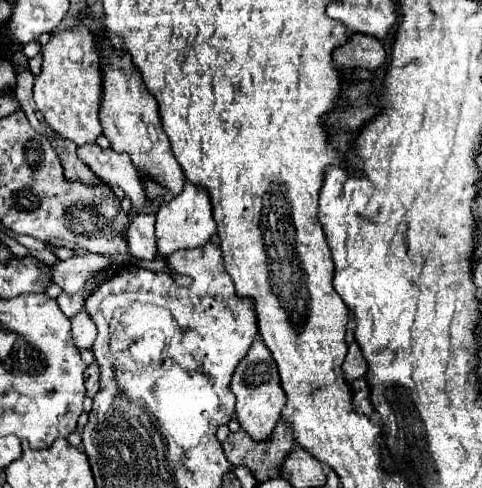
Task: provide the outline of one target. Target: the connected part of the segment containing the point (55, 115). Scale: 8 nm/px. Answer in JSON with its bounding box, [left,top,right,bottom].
[34,25,102,145]

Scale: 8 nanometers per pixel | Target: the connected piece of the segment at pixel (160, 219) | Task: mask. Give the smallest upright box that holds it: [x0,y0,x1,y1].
[156,183,216,259]

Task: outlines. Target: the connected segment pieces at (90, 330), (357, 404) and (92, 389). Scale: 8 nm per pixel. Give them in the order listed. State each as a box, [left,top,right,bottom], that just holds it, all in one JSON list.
[[72,311,96,349],[352,377,372,415],[86,361,100,397]]

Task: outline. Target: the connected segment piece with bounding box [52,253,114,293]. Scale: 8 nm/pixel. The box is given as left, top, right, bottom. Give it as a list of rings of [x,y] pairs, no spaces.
[[[88,253],[84,257],[70,257],[66,261],[58,261],[52,265],[54,283],[58,283],[66,293],[78,293],[82,287],[86,287],[88,279],[108,265],[112,265],[114,259],[108,255],[94,255]]]

